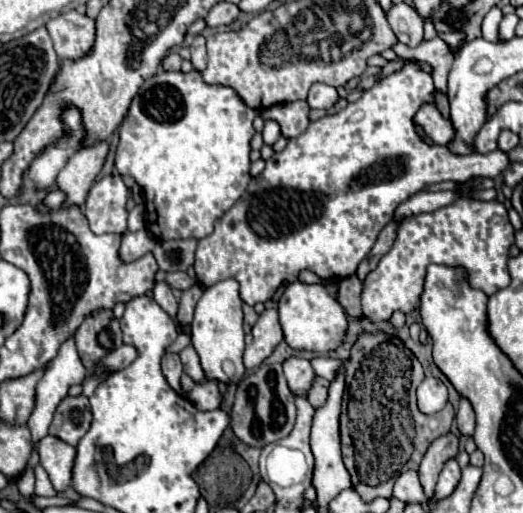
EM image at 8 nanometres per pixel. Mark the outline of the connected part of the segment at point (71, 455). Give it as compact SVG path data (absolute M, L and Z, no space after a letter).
M47 435L37 445L41 465L49 473L49 479L57 491L63 491L71 485L71 469L75 459L75 447L61 443L61 439L53 439L53 435Z

